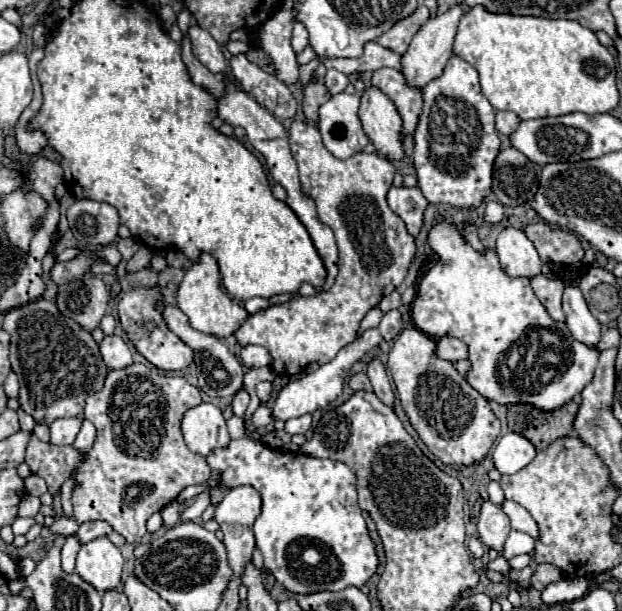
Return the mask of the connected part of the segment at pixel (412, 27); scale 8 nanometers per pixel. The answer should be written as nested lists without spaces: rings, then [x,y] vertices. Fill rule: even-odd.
[[[419,6],[415,10],[415,14],[403,18],[403,22],[397,22],[387,34],[377,38],[377,44],[397,52],[397,54],[405,54],[409,48],[409,42],[413,38],[413,34],[421,28],[421,24],[425,24],[429,20],[429,8],[427,6]],[[423,18],[423,20],[421,20]]]

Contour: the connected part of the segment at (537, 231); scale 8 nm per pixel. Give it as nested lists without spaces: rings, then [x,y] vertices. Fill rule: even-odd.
[[[539,222],[539,224],[527,224],[525,234],[535,244],[543,262],[553,260],[559,262],[559,266],[569,266],[583,258],[581,242],[571,232],[551,228],[545,222]]]

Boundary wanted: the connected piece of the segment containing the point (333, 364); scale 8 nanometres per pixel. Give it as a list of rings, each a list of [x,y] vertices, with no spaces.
[[[369,328],[369,330],[365,330],[359,338],[355,338],[351,344],[343,346],[343,348],[339,350],[339,354],[337,354],[331,362],[319,366],[315,372],[311,372],[311,374],[307,374],[307,376],[303,376],[303,378],[297,378],[297,380],[289,382],[289,384],[279,392],[277,400],[273,402],[273,418],[275,418],[275,420],[289,420],[289,418],[303,416],[303,414],[307,414],[307,412],[315,412],[315,410],[319,410],[319,408],[329,406],[333,400],[339,398],[339,394],[343,394],[343,384],[345,384],[345,380],[349,378],[351,366],[353,366],[355,362],[359,362],[361,356],[365,356],[369,350],[377,348],[379,342],[383,342],[379,330],[377,330],[377,328]]]

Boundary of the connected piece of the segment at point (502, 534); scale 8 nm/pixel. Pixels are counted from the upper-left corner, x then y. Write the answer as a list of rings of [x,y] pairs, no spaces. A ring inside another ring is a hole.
[[[483,500],[477,530],[479,530],[483,544],[501,554],[503,544],[511,532],[511,526],[509,526],[507,514],[499,506],[495,506],[491,500]]]

